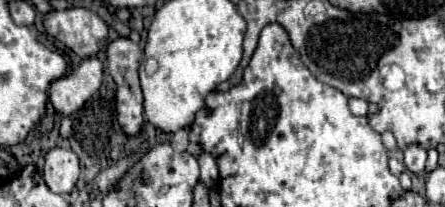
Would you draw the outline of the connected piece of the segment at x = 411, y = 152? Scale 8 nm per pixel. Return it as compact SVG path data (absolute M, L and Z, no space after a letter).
M409 143L405 149L405 165L411 173L423 175L425 173L425 161L427 161L427 149L419 143Z

